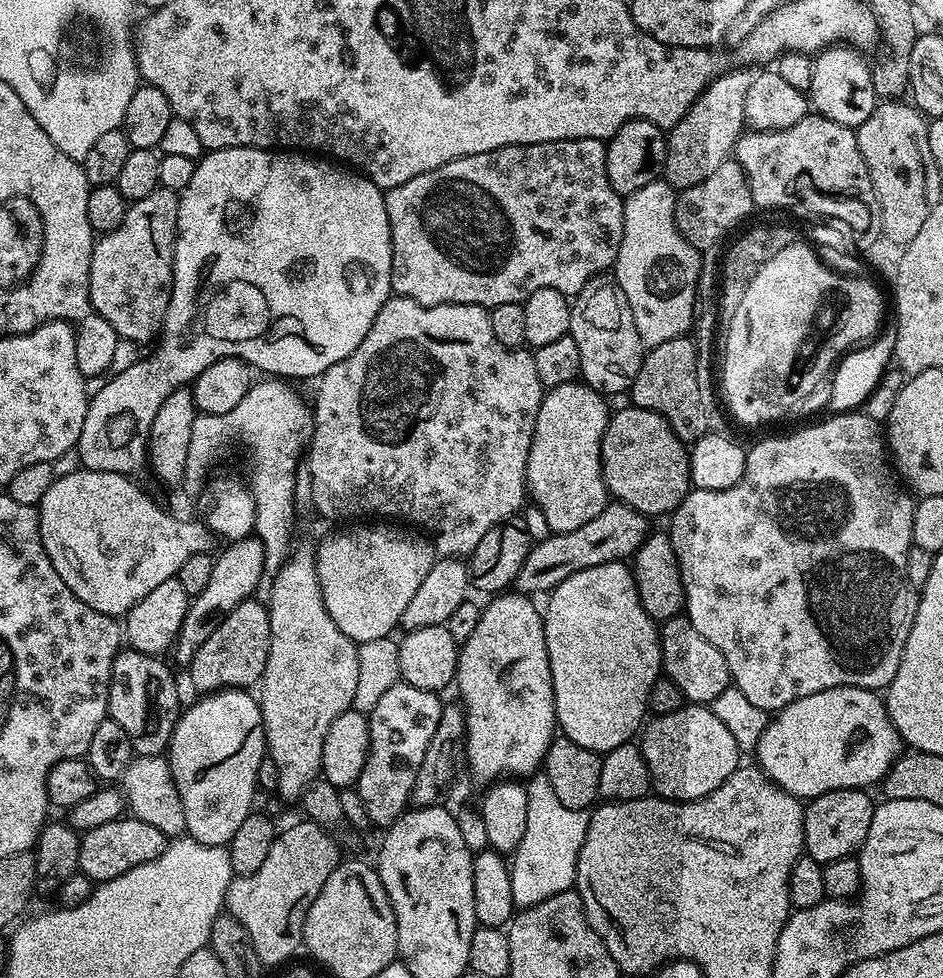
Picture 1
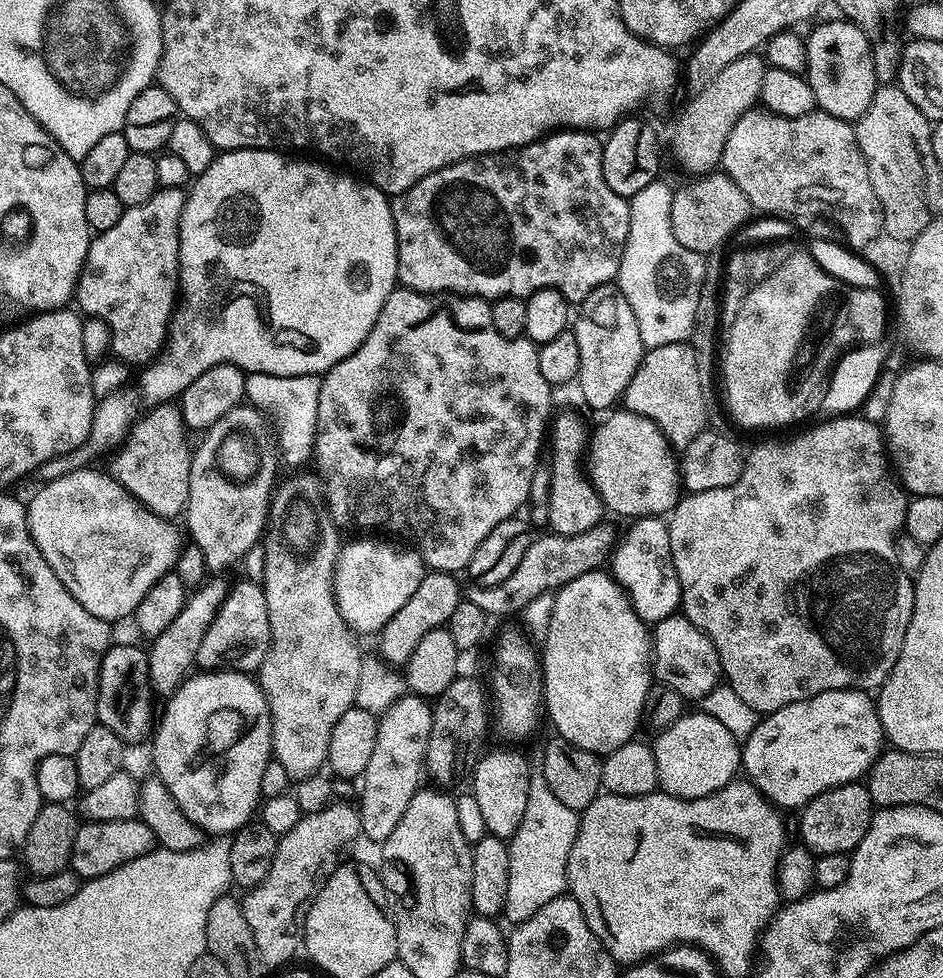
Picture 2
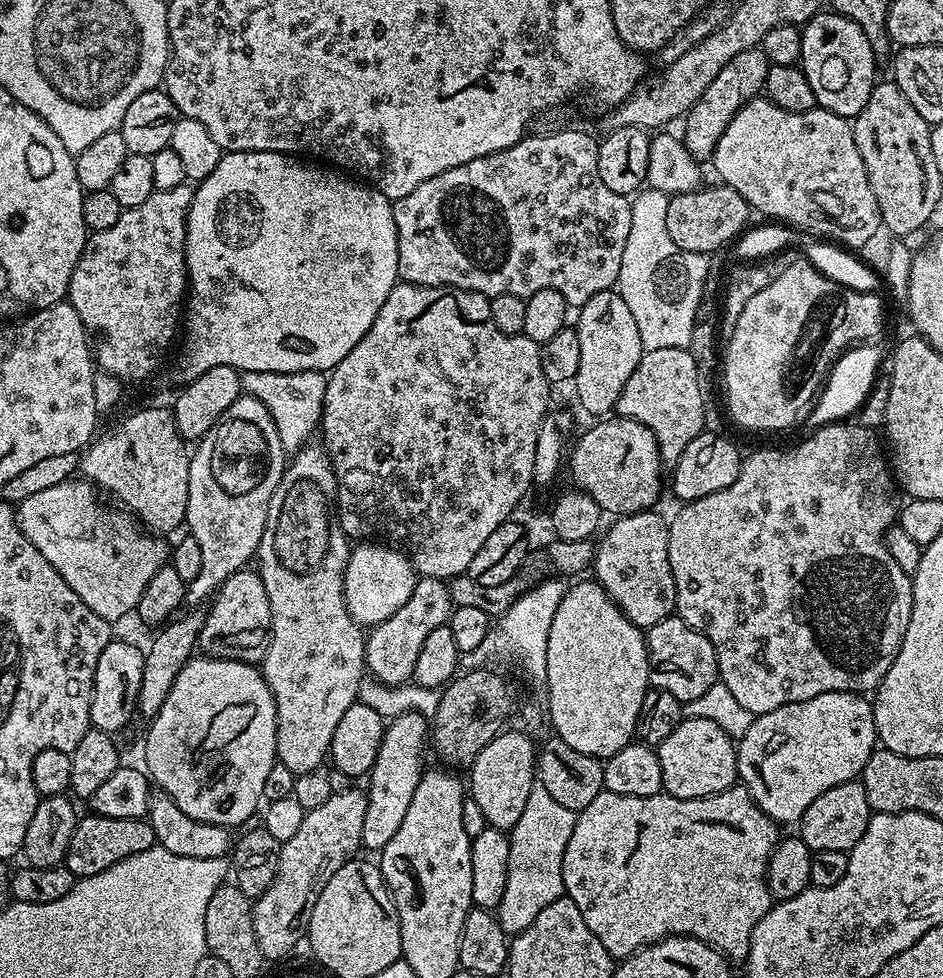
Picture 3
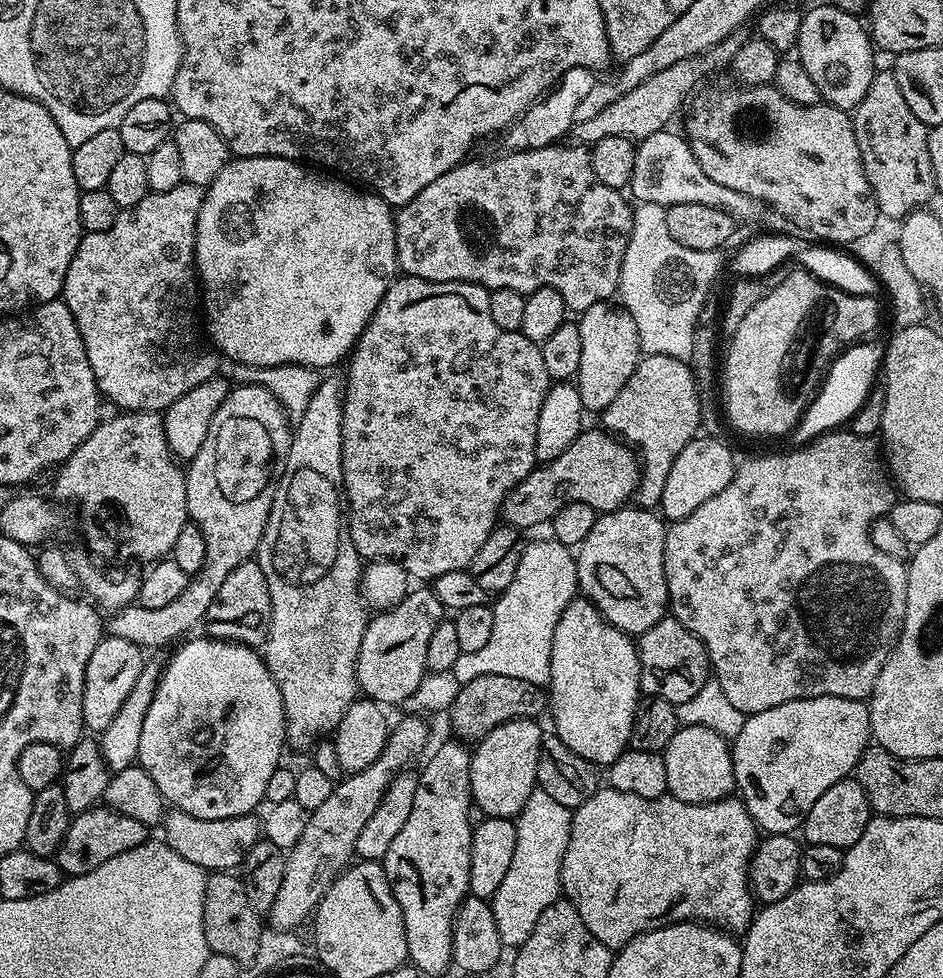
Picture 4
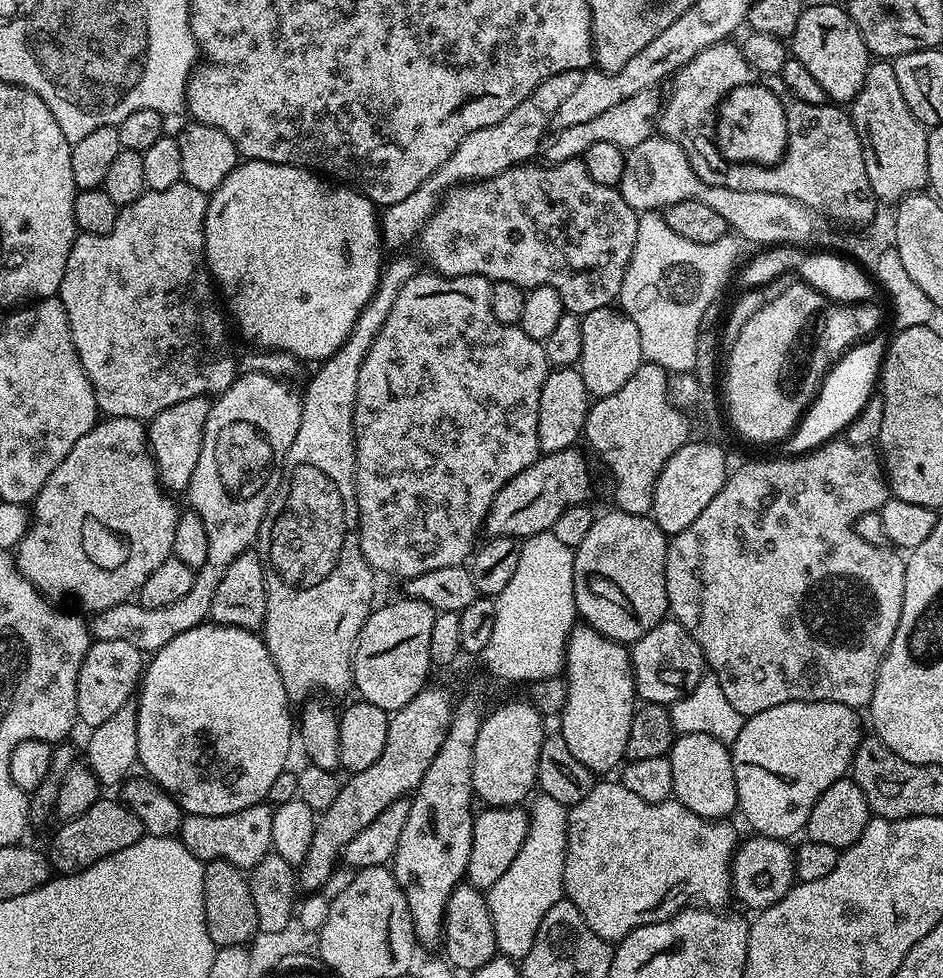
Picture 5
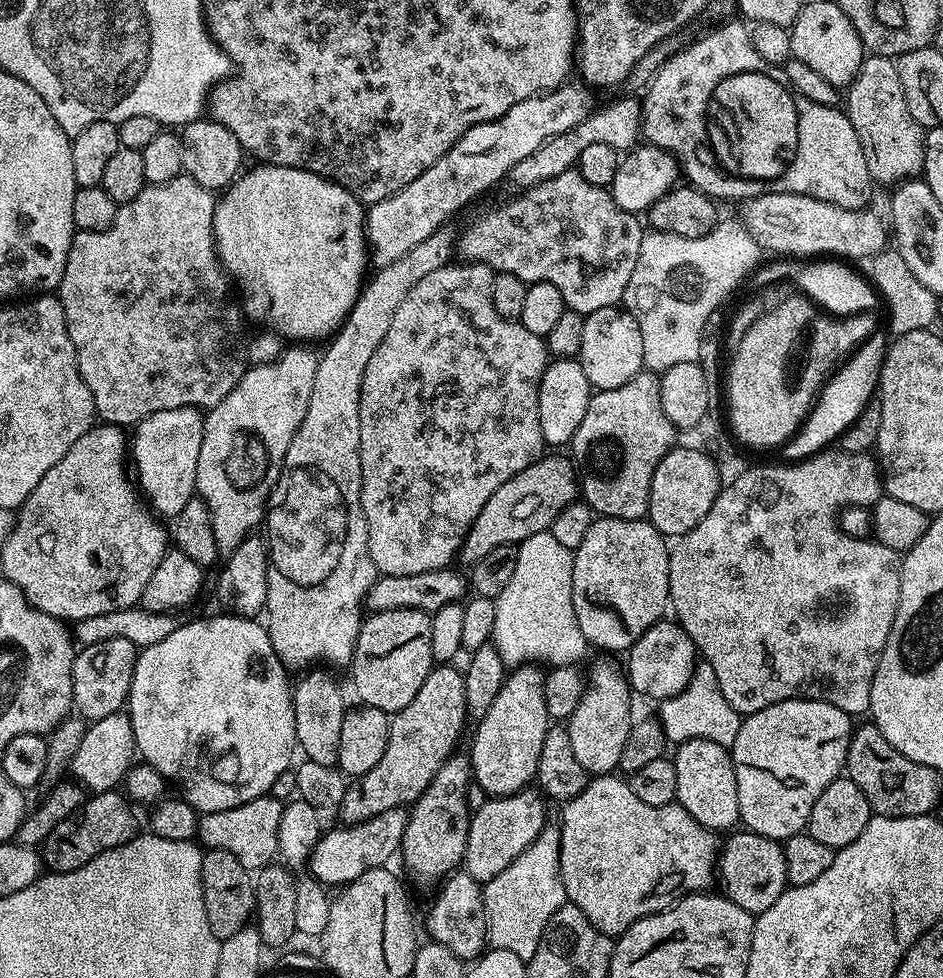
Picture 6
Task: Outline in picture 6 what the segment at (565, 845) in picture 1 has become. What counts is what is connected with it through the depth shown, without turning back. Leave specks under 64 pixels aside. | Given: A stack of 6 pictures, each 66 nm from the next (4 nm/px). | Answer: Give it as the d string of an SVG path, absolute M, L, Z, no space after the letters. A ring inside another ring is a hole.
M545 823L540 833L498 874L489 884L483 885L484 893L484 913L488 919L488 939L487 943L498 950L511 950L518 954L518 958L528 961L534 958L534 950L538 950L538 942L542 938L548 919L566 903L564 895L564 884L560 881L560 829L555 823Z

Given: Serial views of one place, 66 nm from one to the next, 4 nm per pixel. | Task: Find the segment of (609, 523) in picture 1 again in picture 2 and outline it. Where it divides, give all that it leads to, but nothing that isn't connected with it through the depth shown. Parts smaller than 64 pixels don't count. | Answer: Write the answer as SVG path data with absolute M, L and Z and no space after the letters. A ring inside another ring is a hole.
M601 522L590 526L590 530L582 530L582 534L573 536L558 536L555 534L540 534L533 539L532 544L526 550L522 562L506 582L489 588L473 587L470 592L470 599L474 606L482 606L482 610L490 618L496 616L512 616L515 612L522 613L536 600L541 599L545 594L555 593L565 588L574 578L582 578L582 574L595 572L601 567L600 564L611 557L617 543L618 532L609 522Z

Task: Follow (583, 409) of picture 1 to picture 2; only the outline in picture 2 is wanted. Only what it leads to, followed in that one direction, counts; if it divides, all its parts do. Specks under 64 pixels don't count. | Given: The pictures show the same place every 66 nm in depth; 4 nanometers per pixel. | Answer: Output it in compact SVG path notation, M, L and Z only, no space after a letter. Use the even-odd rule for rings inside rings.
M559 412L555 413L550 424L552 477L548 490L548 528L558 536L573 536L601 523L605 519L606 509L586 471L586 449L590 439L590 428L584 425L584 420L578 413Z

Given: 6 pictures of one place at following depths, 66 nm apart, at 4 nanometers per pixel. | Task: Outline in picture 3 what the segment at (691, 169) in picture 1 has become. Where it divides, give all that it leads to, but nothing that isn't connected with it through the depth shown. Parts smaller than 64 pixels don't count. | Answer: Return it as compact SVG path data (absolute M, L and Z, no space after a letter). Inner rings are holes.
M757 46L750 50L742 50L742 54L736 55L719 71L718 76L714 78L710 86L706 87L705 93L694 102L682 120L684 123L682 139L692 157L700 162L707 161L711 157L718 146L718 138L722 138L734 114L738 114L740 107L747 104L749 100L763 93L769 67L766 54Z

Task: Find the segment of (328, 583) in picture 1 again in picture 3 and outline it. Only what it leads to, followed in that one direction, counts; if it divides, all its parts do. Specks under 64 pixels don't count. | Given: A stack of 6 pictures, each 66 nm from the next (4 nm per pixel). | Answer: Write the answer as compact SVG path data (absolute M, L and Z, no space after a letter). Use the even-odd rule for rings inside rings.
M384 542L357 543L348 553L348 565L344 571L344 601L348 613L361 626L386 622L394 610L406 606L406 598L414 594L417 579L415 566L399 547Z

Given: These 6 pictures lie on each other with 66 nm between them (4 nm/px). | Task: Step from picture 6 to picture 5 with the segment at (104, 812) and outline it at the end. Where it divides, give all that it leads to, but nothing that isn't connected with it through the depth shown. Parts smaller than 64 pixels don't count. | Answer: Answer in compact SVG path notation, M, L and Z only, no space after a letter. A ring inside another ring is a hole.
M101 798L90 810L59 826L52 836L52 845L46 848L46 855L49 865L60 874L80 872L118 850L126 850L126 846L134 846L146 834L141 820L119 799Z

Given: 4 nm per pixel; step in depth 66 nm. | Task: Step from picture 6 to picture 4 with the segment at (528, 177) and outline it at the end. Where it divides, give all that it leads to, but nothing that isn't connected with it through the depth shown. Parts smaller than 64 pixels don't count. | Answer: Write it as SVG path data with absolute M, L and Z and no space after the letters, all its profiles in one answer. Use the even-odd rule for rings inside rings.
M740 34L727 36L709 52L684 58L684 60L680 60L662 72L652 74L642 84L638 84L636 88L602 108L593 118L577 121L572 131L573 139L577 143L591 146L602 141L603 138L626 137L631 140L641 140L650 134L663 131L669 125L667 123L681 108L684 99L686 102L693 95L691 92L698 82L710 72L722 66L727 67L734 58L734 54L738 54L744 41L745 37Z

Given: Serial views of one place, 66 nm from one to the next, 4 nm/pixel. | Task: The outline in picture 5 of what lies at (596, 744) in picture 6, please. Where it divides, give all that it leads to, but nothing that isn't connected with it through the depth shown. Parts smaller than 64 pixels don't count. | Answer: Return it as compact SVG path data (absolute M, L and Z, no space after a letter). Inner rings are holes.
M576 626L568 636L562 672L566 677L568 693L566 694L564 709L558 713L560 736L566 738L566 746L570 746L574 758L578 758L578 762L582 762L582 766L586 766L592 773L608 774L611 773L608 772L611 768L617 767L616 769L619 769L625 759L633 713L638 708L636 684L632 680L632 658L629 649L616 640L606 638L598 630L587 626Z

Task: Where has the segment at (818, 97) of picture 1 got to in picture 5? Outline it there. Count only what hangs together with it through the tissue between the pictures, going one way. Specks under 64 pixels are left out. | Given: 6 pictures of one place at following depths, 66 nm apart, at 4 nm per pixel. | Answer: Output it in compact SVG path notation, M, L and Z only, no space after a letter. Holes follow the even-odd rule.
M809 3L798 18L798 26L794 26L790 52L802 66L806 66L806 70L810 70L829 101L844 106L855 100L866 78L870 53L858 26L854 26L841 5L839 8L836 4Z

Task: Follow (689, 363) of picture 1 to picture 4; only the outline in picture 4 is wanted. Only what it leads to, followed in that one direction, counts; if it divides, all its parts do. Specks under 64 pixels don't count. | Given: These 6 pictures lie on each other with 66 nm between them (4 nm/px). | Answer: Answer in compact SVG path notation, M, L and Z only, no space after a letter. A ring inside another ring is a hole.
M666 354L641 355L634 374L626 378L626 386L618 390L618 398L602 413L603 427L638 453L642 475L634 497L639 507L655 509L662 498L662 486L670 475L674 458L696 439L700 428L702 405L696 386L696 373L688 360L670 358Z

